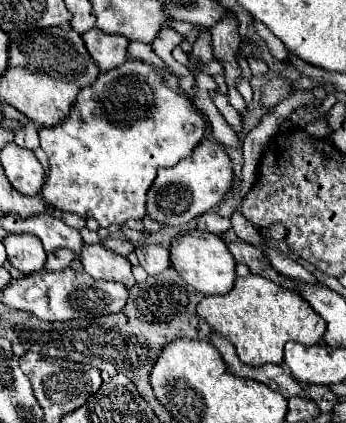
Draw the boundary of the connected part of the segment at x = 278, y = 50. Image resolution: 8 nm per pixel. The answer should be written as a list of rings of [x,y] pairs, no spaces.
[[[255,22],[255,30],[257,30],[259,38],[267,44],[267,48],[271,50],[271,54],[273,54],[277,60],[285,62],[285,60],[287,60],[287,48],[283,46],[283,42],[281,42],[275,34],[271,34],[271,30],[267,30],[267,26],[263,26],[261,22]]]

